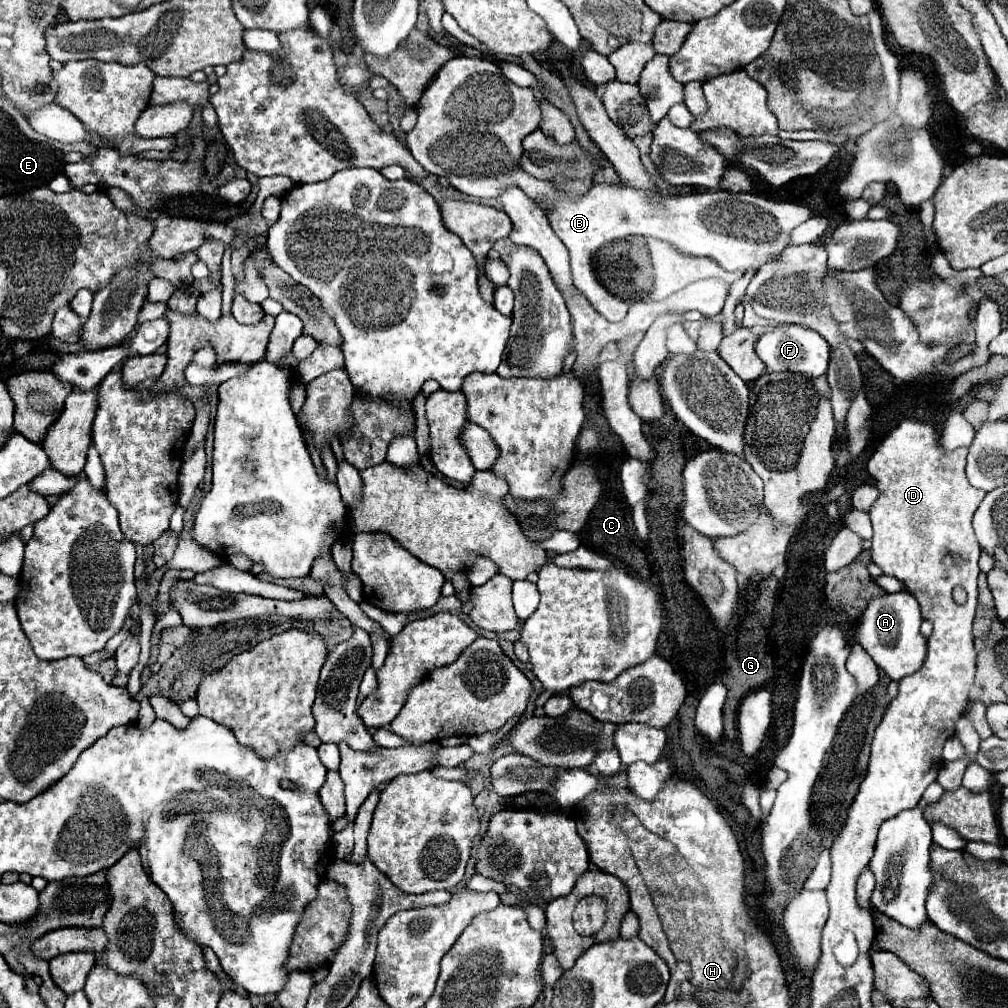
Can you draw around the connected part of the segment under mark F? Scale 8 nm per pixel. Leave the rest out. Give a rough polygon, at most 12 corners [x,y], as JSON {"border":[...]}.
{"border":[[778,325],[758,339],[768,371],[826,375],[830,345],[812,329]]}

